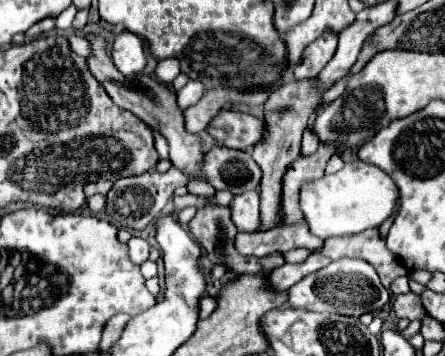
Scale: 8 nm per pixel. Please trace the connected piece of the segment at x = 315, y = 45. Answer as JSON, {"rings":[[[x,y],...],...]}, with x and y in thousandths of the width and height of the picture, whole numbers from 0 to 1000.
{"rings":[[[730,93],[730,104],[717,104],[712,115],[694,121],[672,166],[672,183],[663,188],[658,216],[712,216],[744,171],[753,138],[757,138],[757,98],[744,93]]]}

